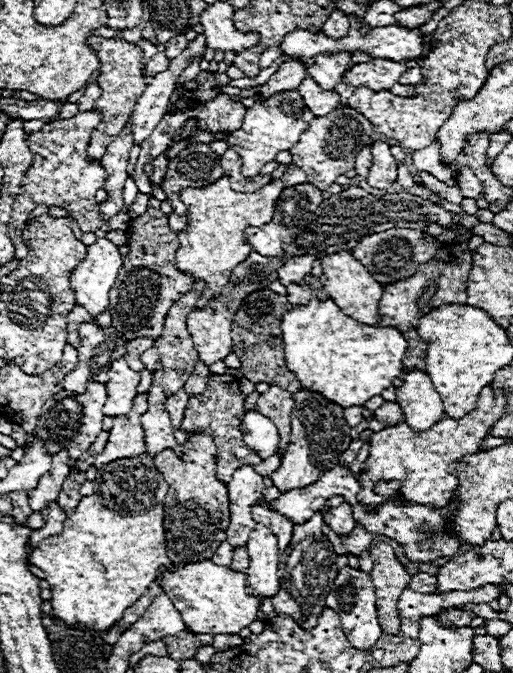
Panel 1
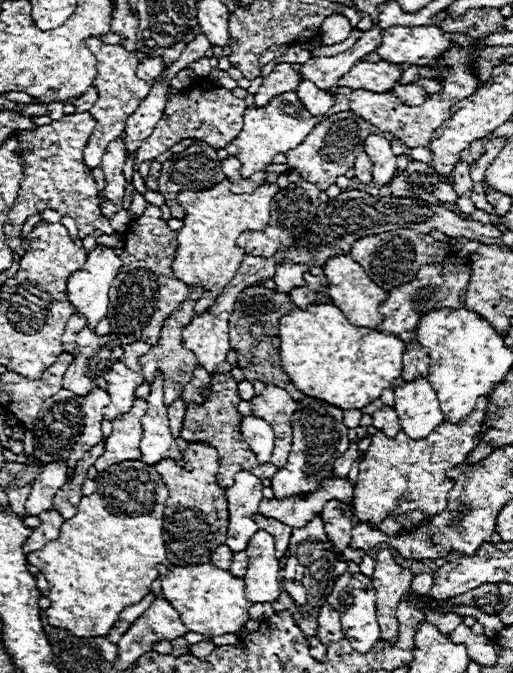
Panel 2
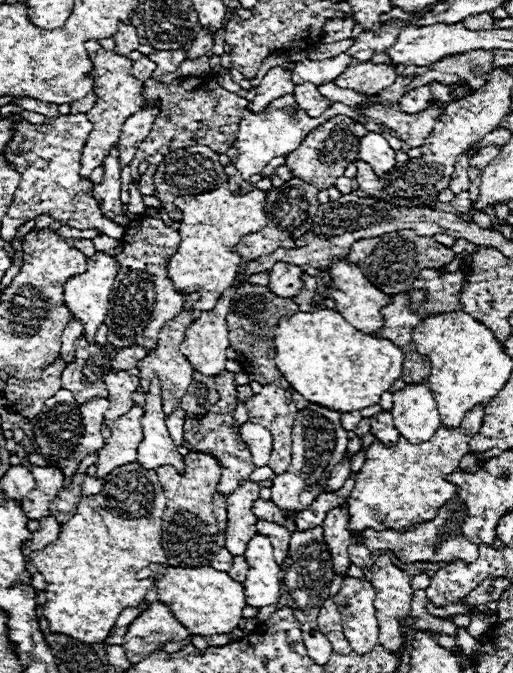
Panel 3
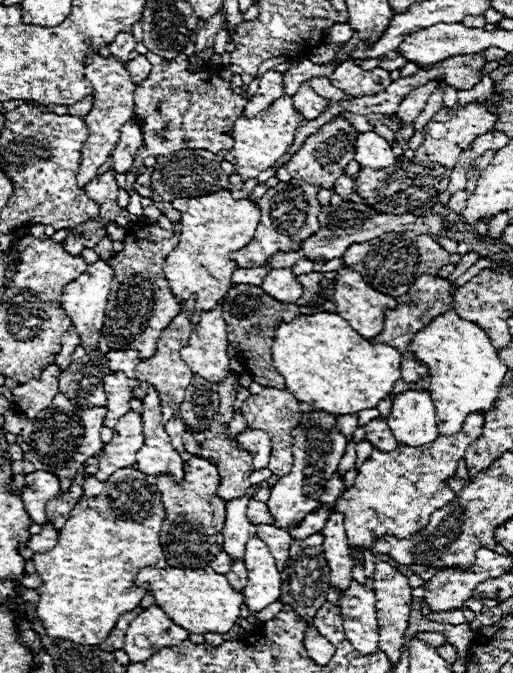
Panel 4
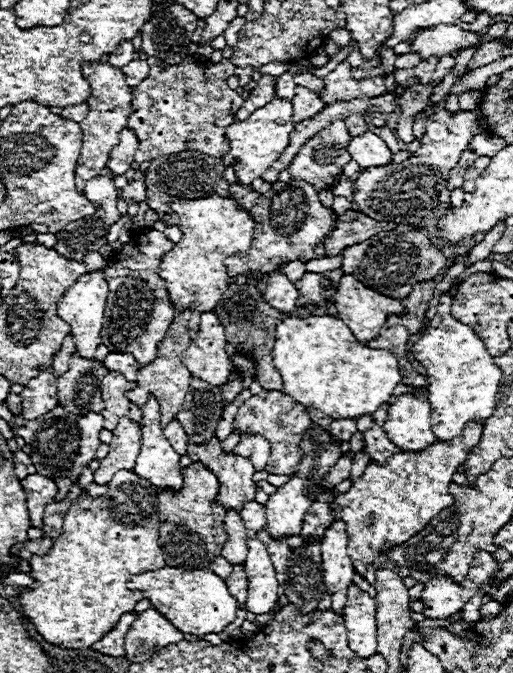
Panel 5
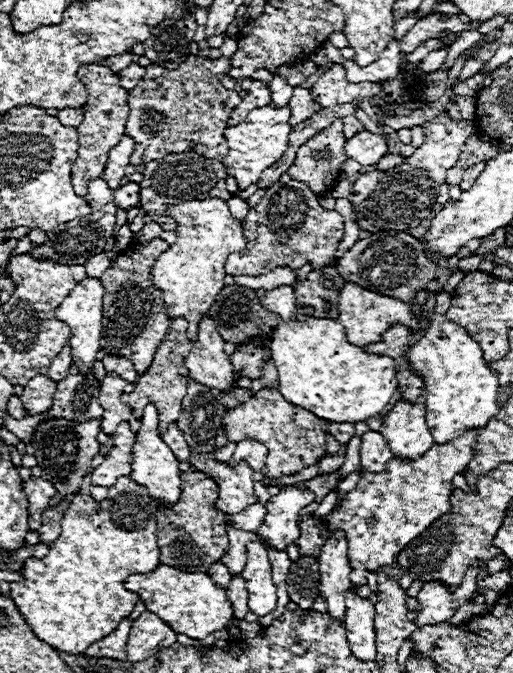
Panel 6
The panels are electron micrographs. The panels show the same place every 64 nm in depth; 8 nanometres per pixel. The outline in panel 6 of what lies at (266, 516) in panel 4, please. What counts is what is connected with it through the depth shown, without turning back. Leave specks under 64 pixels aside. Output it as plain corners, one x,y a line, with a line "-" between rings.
252,504
250,508
246,508
246,510
238,512
238,514
226,516
226,520
234,528
240,528
244,532
256,532
256,528
264,520
264,504

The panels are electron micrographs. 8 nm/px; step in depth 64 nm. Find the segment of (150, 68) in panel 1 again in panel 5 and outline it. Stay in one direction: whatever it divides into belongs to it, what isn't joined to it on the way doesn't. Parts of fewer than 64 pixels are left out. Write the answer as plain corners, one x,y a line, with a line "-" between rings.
132,60
126,68
122,68
122,72
126,76
126,84
134,88
148,76
148,64
144,60

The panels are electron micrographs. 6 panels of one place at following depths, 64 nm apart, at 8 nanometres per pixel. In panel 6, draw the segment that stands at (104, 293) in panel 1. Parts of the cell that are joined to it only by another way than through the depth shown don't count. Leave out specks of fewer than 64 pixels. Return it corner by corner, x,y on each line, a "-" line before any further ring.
86,278
82,284
78,284
70,296
58,306
58,320
62,320
66,326
72,328
70,336
70,350
72,350
72,362
76,364
80,374
88,374
94,368
96,354
100,350
100,330
102,330
102,296
104,296
104,286
96,278

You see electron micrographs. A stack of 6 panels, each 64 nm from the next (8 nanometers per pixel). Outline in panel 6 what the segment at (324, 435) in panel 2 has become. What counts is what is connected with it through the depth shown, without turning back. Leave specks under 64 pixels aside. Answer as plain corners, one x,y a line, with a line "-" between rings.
294,486
280,490
266,502
266,516
262,526
256,530
258,540
274,550
286,550
300,536
298,512
314,502
310,490
298,490

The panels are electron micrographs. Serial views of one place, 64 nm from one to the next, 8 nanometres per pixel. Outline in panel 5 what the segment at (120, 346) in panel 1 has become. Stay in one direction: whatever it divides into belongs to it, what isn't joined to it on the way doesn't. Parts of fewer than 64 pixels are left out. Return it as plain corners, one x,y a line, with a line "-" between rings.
78,354
70,358
70,370
58,378
58,404
70,414
86,416
88,412
102,412
100,380
108,374
104,364
84,360

